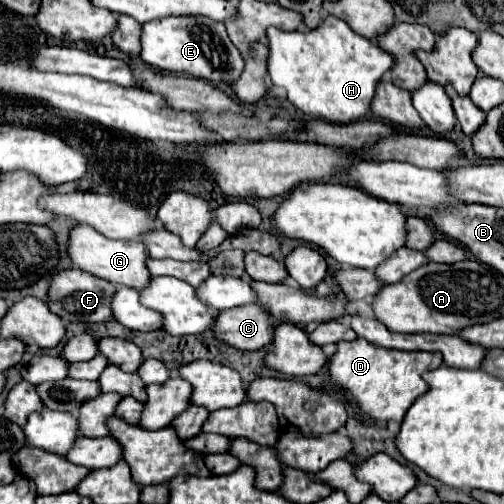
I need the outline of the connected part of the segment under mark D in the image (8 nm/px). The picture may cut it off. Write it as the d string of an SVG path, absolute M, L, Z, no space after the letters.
M364 338L352 342L338 342L334 356L328 360L328 372L336 386L350 392L358 408L378 422L400 422L410 408L412 400L422 396L428 386L422 380L426 370L436 370L442 364L438 352L402 352L384 350L368 344Z

